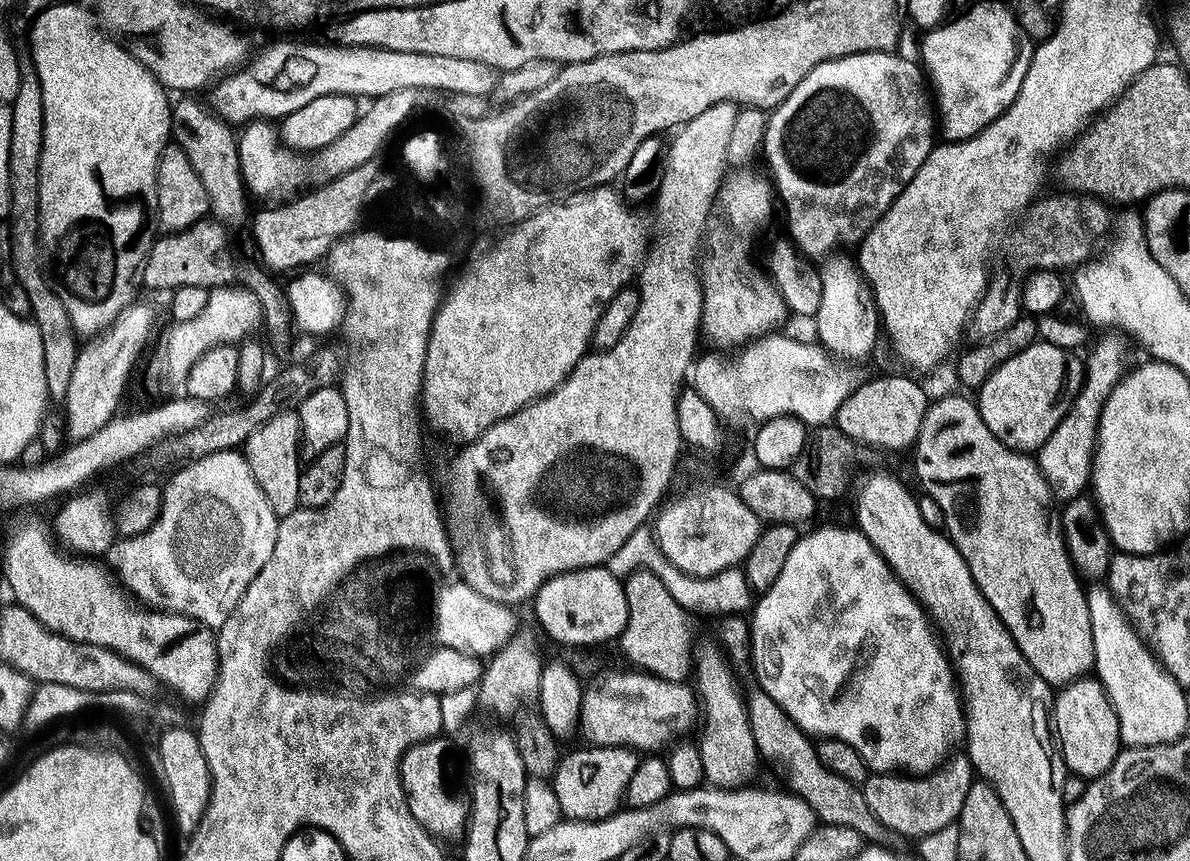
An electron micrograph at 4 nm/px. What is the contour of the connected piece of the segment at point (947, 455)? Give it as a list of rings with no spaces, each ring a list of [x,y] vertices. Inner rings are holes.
[[[944,396],[941,400],[933,399],[928,405],[926,414],[922,418],[922,426],[918,430],[918,438],[914,445],[916,452],[916,476],[920,479],[923,495],[934,498],[941,507],[943,516],[943,531],[949,540],[962,554],[966,566],[970,566],[970,574],[978,586],[978,590],[994,606],[998,618],[1006,626],[1006,630],[1014,638],[1018,650],[1030,662],[1030,666],[1041,676],[1044,681],[1053,686],[1071,684],[1073,680],[1087,677],[1095,669],[1096,659],[1094,658],[1094,634],[1090,630],[1090,606],[1088,605],[1088,594],[1076,567],[1068,557],[1068,546],[1064,543],[1064,527],[1060,525],[1060,513],[1058,501],[1053,496],[1042,470],[1036,464],[1035,459],[1029,453],[1015,452],[1010,446],[1001,442],[982,422],[982,414],[975,399],[967,400],[964,396]]]

